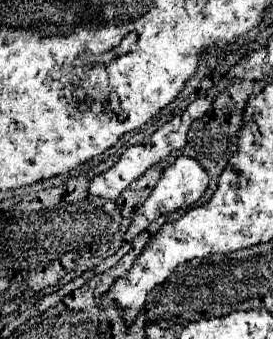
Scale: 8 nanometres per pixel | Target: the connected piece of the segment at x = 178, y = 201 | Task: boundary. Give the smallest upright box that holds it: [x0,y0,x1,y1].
[121,157,209,253]

